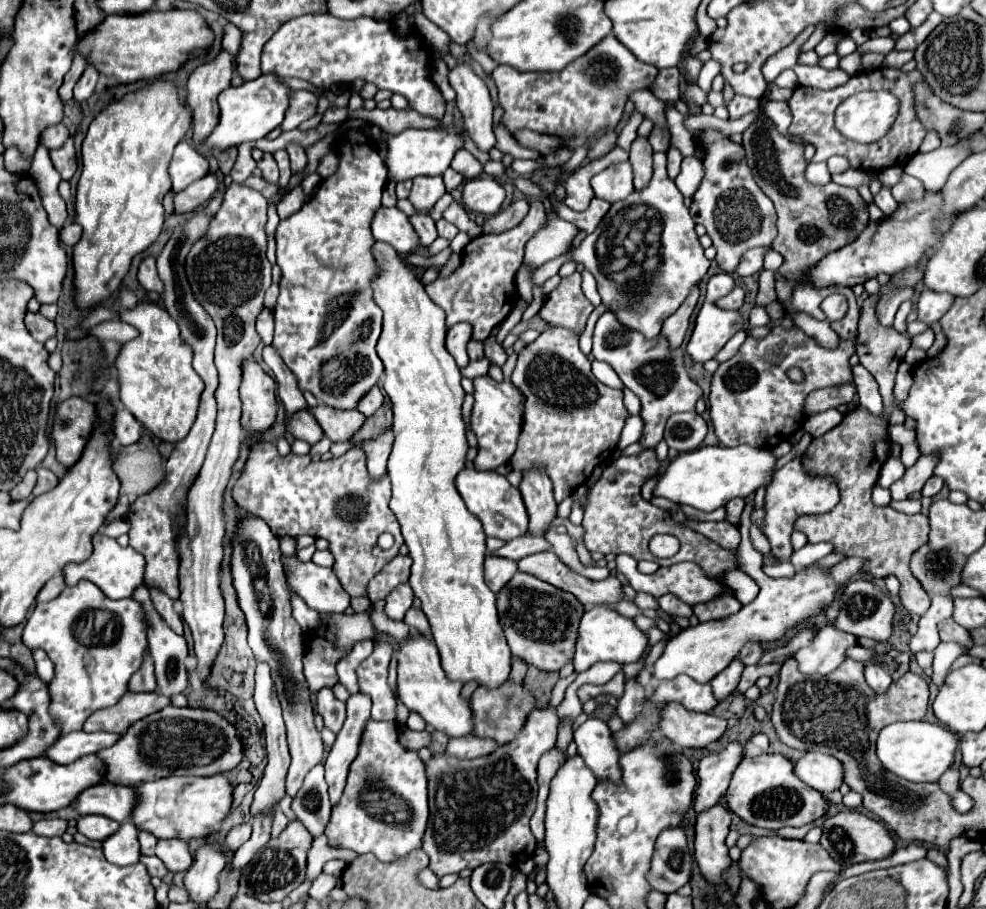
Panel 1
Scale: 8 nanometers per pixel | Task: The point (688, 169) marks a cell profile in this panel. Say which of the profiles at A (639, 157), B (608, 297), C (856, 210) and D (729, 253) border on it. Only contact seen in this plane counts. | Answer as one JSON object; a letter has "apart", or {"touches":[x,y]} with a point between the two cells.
{"A":"apart","B":{"touches":[678,189]},"C":"apart","D":{"touches":[701,179]}}

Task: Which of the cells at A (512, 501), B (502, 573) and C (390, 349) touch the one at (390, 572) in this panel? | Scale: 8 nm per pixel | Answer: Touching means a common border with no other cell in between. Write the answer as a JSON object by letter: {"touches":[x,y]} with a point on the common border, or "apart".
{"A":"apart","B":"apart","C":{"touches":[410,566]}}

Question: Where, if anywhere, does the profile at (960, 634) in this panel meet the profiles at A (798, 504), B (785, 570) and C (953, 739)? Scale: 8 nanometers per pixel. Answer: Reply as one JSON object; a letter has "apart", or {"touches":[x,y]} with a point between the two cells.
{"A":"apart","B":"apart","C":"apart"}

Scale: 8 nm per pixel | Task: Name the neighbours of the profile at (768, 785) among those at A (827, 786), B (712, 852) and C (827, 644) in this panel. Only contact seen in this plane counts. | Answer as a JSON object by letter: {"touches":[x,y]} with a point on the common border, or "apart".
{"A":{"touches":[805,783]},"B":{"touches":[727,807]},"C":"apart"}

